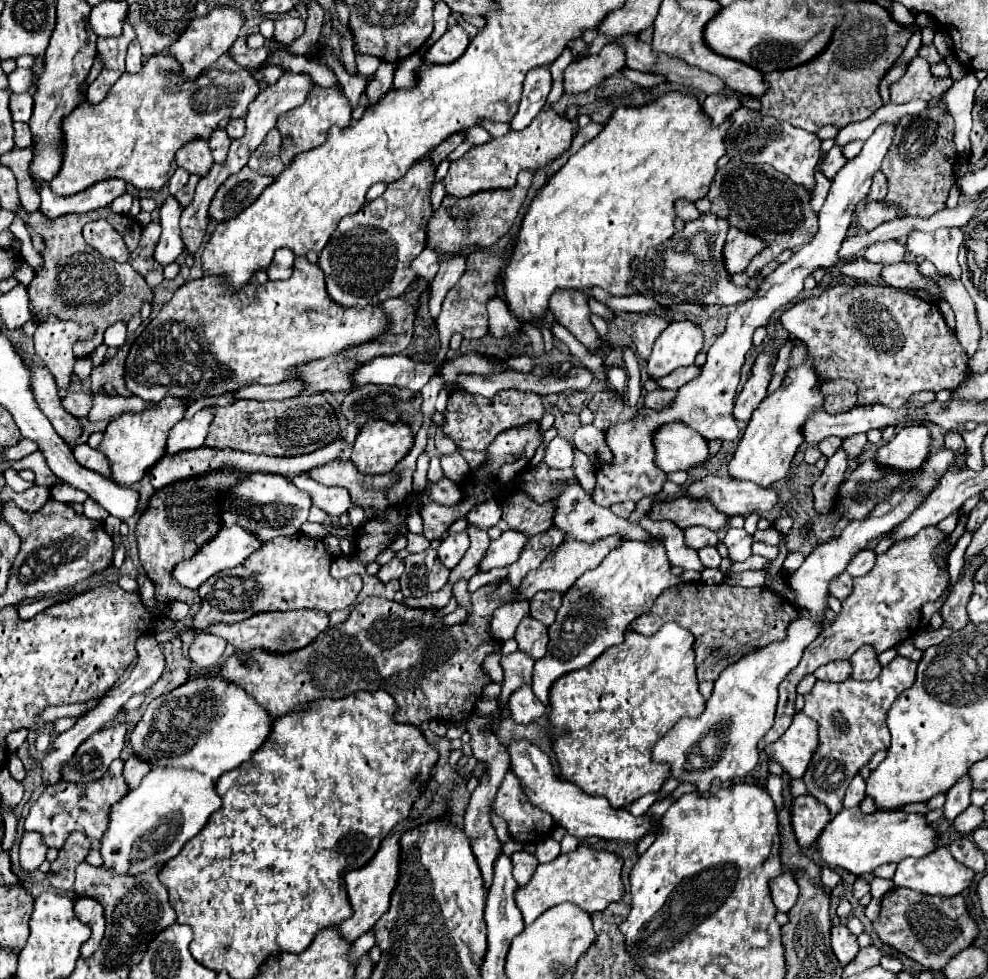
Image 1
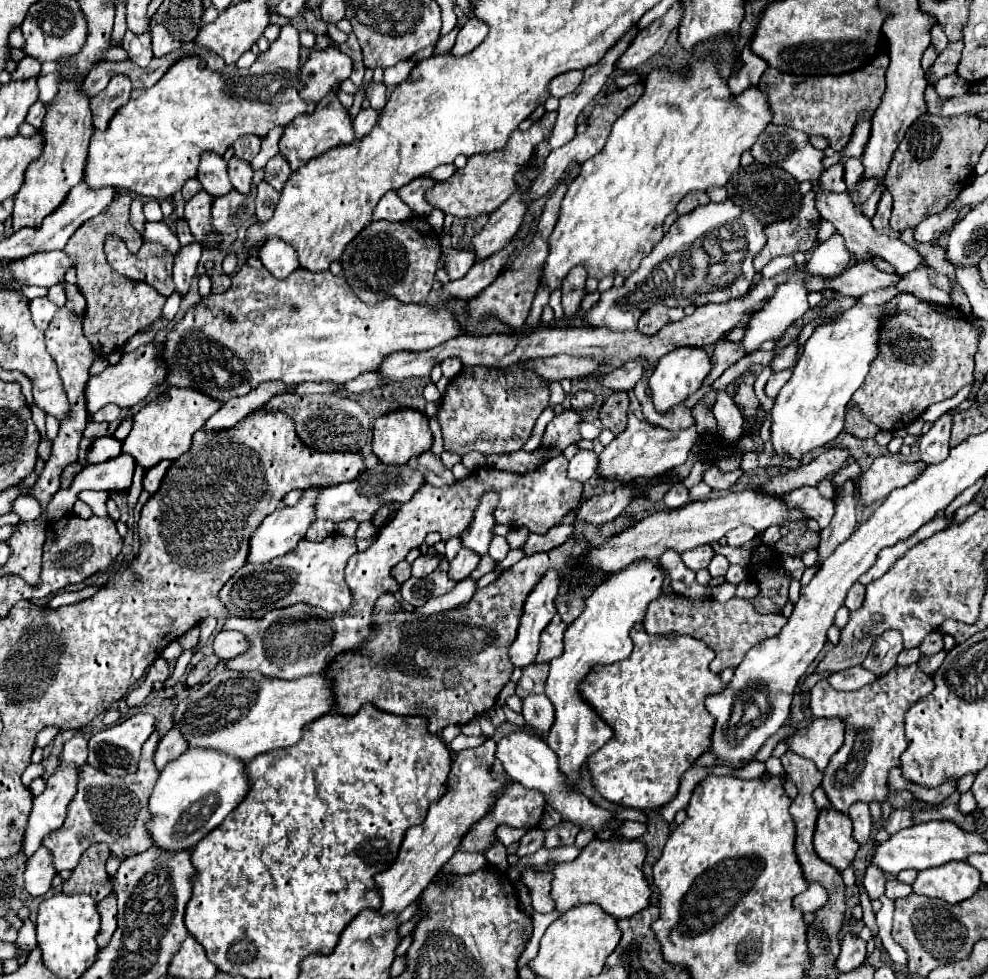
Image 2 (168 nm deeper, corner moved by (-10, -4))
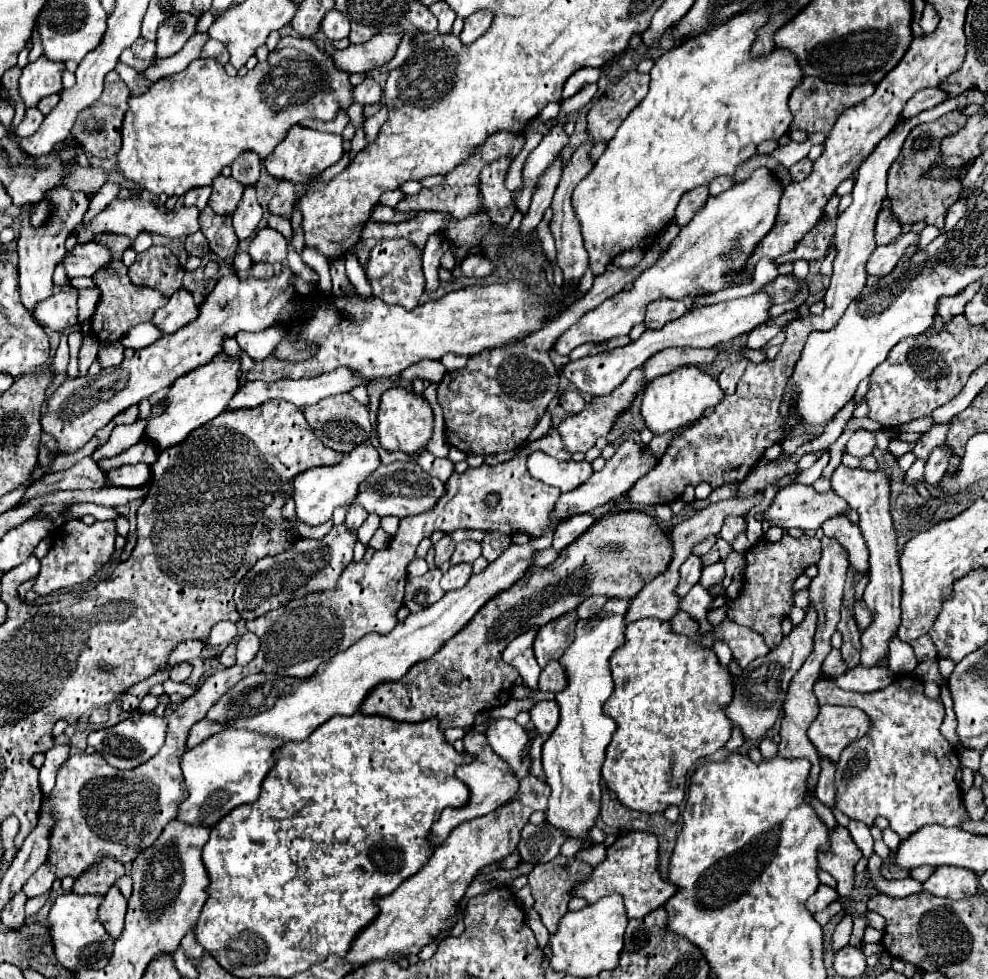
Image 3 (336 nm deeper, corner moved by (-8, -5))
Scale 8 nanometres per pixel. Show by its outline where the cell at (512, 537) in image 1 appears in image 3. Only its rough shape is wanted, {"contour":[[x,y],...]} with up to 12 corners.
{"contour":[[593,515],[573,517],[557,529],[553,547],[569,547],[597,519]]}

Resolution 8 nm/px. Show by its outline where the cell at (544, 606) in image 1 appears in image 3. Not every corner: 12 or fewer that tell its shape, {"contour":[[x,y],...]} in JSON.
{"contour":[[587,597],[575,611],[579,619],[601,613],[607,597]]}

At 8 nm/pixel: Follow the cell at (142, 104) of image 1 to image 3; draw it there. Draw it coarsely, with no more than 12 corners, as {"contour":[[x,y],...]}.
{"contour":[[281,37],[245,77],[195,59],[129,99],[117,165],[153,195],[261,161],[353,103]]}

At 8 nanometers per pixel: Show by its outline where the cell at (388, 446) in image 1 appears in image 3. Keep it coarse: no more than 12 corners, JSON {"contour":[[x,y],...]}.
{"contour":[[387,389],[377,413],[381,447],[423,451],[433,411],[423,395]]}

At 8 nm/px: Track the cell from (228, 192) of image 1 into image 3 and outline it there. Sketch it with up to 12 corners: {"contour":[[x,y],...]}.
{"contour":[[209,205],[199,213],[209,249],[221,257],[237,253],[231,217],[215,215]]}

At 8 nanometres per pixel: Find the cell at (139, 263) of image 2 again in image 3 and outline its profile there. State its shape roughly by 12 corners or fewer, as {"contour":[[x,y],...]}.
{"contour":[[153,245],[129,267],[133,285],[171,297],[185,271],[169,247]]}

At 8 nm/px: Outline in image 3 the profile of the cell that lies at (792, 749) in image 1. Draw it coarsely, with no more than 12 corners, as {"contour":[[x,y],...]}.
{"contour":[[821,705],[807,735],[837,761],[871,719],[857,707]]}

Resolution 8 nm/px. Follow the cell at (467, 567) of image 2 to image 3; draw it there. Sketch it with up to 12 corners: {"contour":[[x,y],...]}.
{"contour":[[453,565],[441,577],[443,591],[465,587],[471,565]]}

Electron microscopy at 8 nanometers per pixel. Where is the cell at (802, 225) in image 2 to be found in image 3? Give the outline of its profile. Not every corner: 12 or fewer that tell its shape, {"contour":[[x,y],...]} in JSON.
{"contour":[[833,195],[825,217],[801,239],[793,253],[775,263],[823,259],[833,241],[839,197]]}

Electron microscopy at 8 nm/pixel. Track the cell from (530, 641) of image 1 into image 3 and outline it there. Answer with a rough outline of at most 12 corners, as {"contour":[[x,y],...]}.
{"contour":[[563,615],[537,631],[533,651],[541,667],[573,643],[575,615]]}

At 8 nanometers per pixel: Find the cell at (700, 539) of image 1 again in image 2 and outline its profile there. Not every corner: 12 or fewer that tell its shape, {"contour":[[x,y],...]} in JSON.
{"contour":[[711,544],[681,554],[685,566],[707,568],[715,556]]}

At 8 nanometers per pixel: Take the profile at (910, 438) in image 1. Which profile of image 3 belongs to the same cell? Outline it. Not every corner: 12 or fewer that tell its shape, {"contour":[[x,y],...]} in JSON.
{"contour":[[839,465],[831,489],[859,513],[869,545],[861,665],[901,623],[901,569],[889,481]]}

